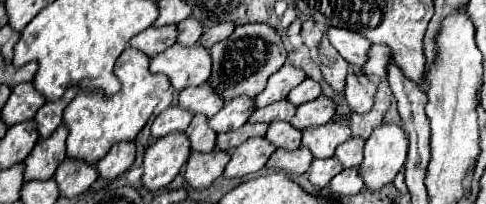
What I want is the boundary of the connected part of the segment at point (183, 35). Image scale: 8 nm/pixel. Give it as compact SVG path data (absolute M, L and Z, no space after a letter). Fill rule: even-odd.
M187 18L187 20L179 22L179 26L177 26L177 44L193 46L193 44L197 44L201 32L203 32L203 26L195 18Z

